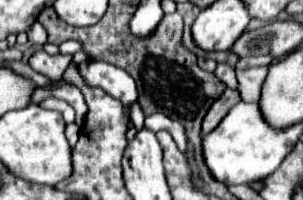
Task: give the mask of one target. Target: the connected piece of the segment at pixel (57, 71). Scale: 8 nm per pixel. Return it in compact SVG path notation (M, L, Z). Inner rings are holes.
M38 50L38 52L34 52L34 54L30 56L28 62L30 62L30 66L32 66L36 72L44 74L46 78L50 78L50 80L60 80L62 74L66 72L66 68L70 66L70 60L72 60L72 56L62 56L62 54L50 56L50 54L46 54L44 50Z

